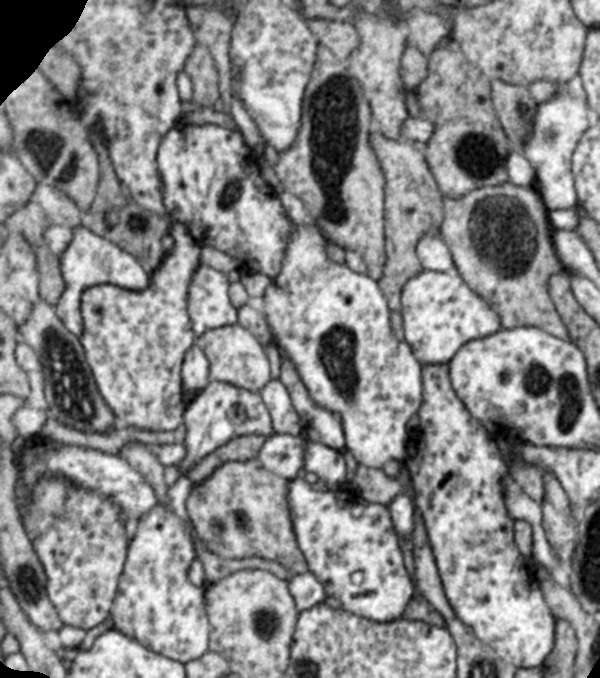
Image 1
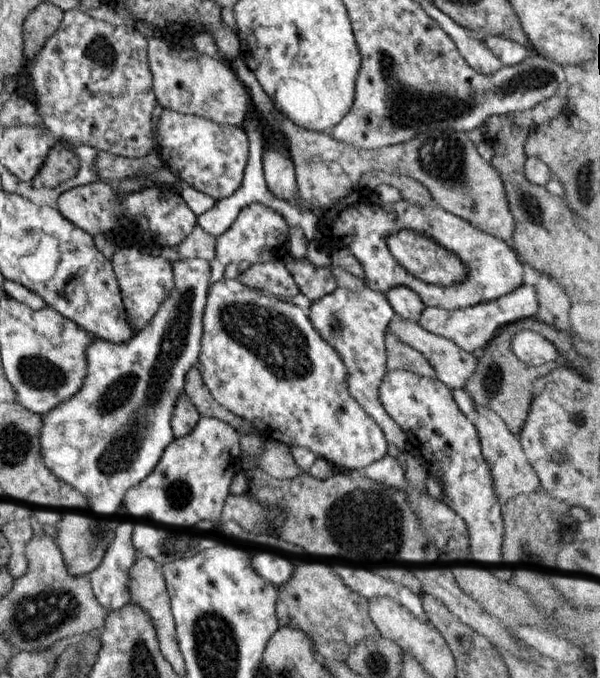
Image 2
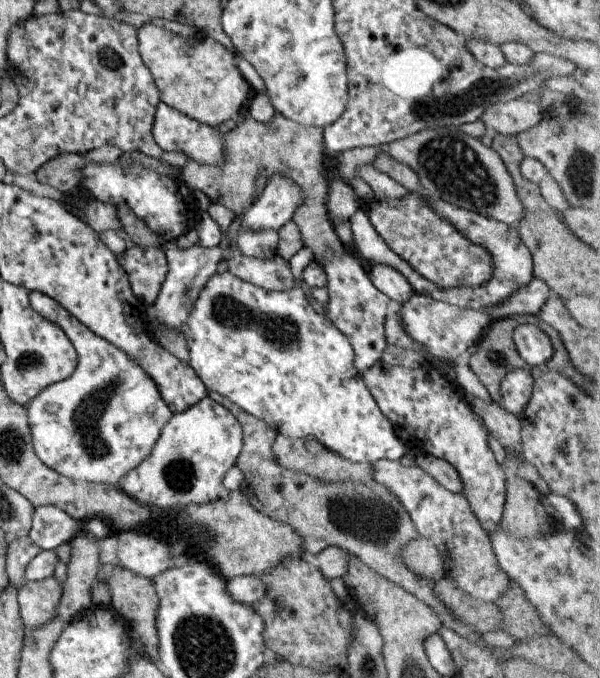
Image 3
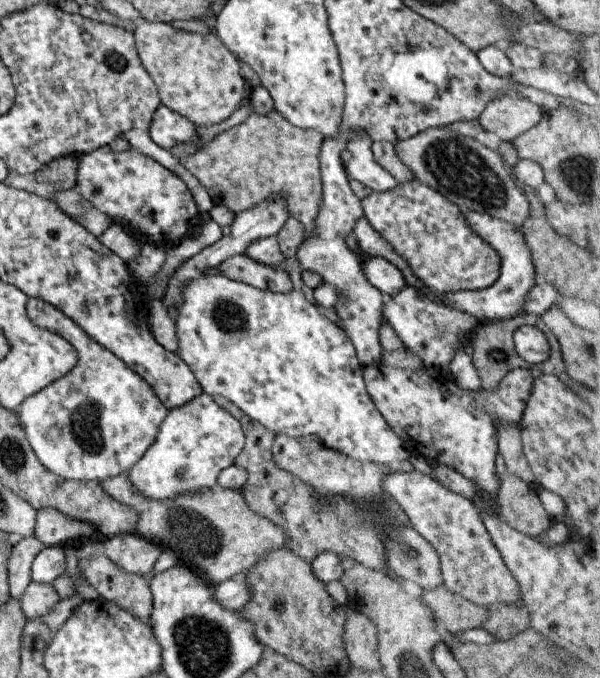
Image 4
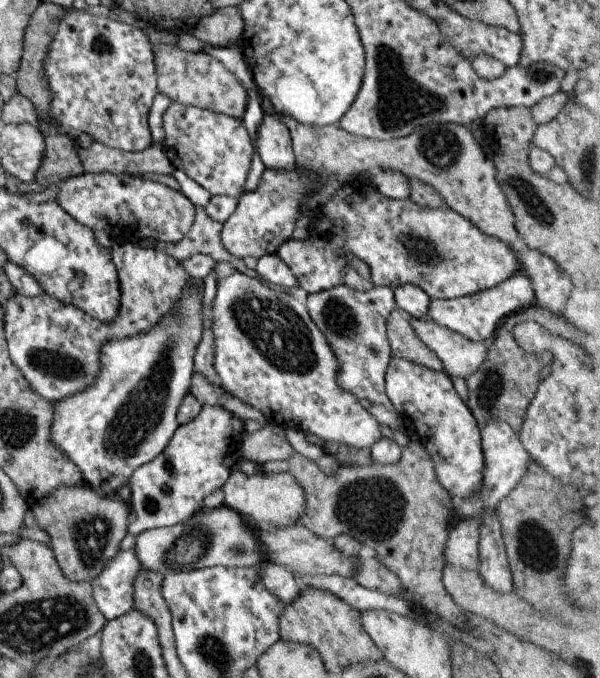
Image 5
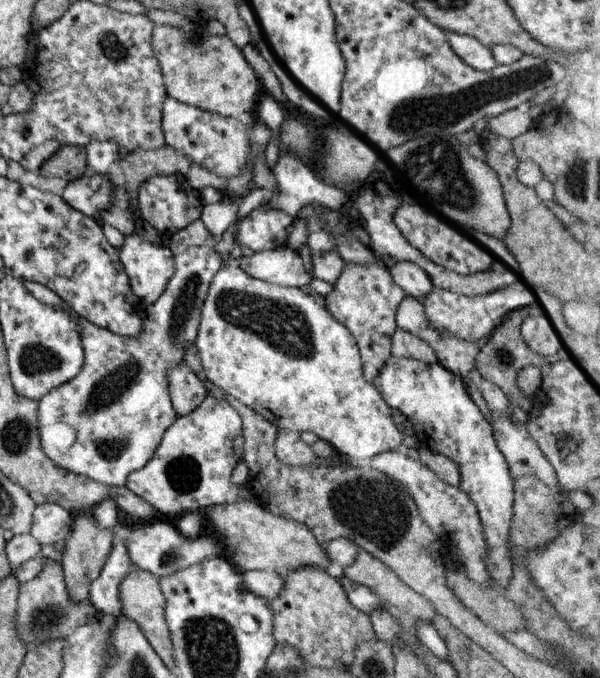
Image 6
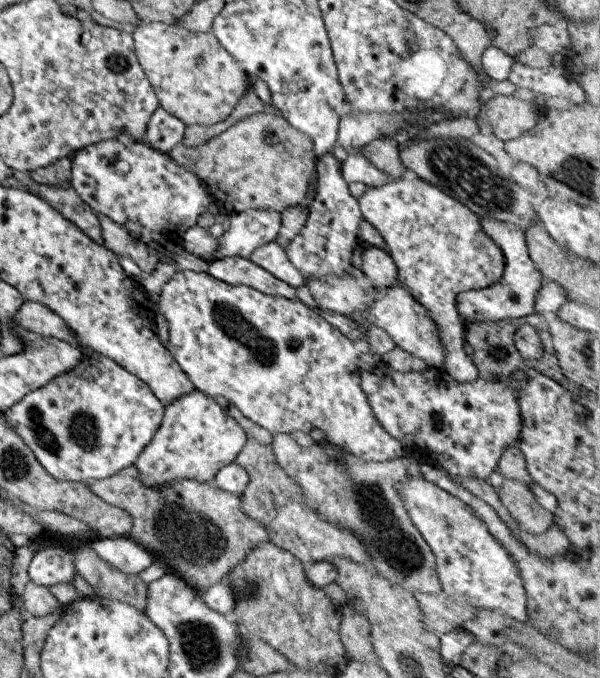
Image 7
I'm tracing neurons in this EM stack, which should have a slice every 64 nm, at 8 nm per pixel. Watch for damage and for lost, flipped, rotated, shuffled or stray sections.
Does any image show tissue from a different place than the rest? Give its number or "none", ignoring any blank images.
none

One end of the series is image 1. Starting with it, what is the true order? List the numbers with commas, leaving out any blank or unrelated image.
1, 7, 4, 3, 6, 2, 5

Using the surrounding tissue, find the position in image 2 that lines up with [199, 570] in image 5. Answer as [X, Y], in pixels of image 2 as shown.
[202, 554]

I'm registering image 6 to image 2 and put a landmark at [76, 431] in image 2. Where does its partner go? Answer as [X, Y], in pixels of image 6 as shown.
[82, 416]

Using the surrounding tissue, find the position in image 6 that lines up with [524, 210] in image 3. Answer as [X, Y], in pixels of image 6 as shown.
[516, 217]

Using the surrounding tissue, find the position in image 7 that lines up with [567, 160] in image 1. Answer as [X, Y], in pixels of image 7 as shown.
[171, 634]

